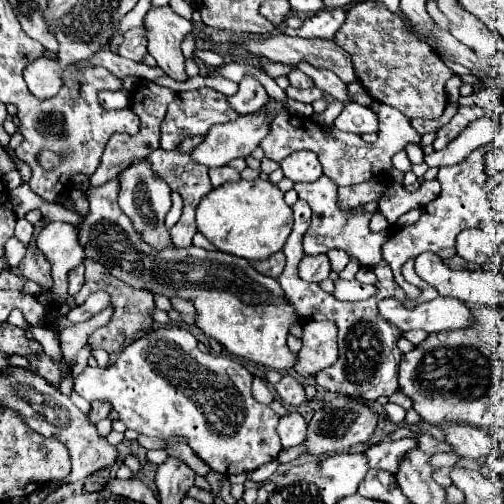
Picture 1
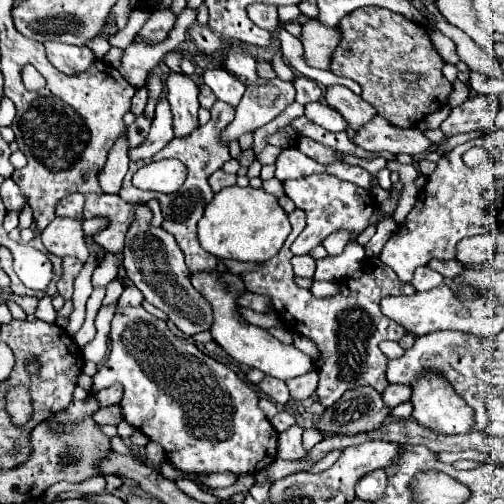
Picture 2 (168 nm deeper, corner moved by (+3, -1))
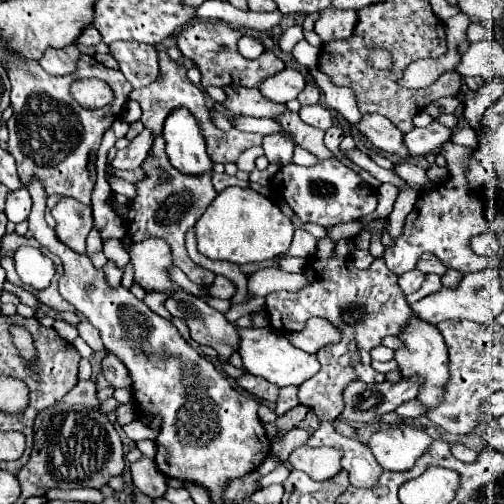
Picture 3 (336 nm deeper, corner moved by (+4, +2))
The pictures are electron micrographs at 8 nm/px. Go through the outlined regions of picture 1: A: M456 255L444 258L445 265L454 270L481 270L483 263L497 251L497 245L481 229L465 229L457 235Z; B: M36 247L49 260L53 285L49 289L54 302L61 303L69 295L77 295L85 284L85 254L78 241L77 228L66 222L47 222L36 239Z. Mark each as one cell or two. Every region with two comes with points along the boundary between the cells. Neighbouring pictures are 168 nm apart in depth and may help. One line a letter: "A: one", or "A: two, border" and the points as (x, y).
A: two, border (456, 254), (468, 260), (480, 266)
B: two, border (83, 262), (77, 264), (68, 273), (67, 291), (70, 294)

